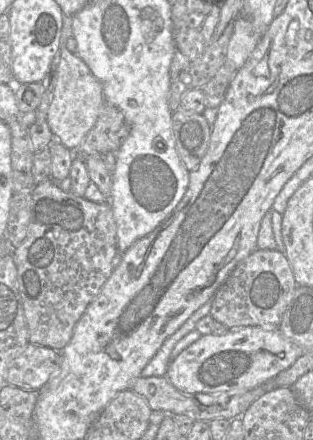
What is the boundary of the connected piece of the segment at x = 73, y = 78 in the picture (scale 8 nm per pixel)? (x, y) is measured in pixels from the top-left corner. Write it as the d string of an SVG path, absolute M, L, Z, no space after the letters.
M63 16L57 82L47 114L47 123L53 133L53 142L60 141L68 149L76 149L94 127L105 99L101 83L85 62L77 54L66 49L65 42L69 37L73 37L72 16Z

